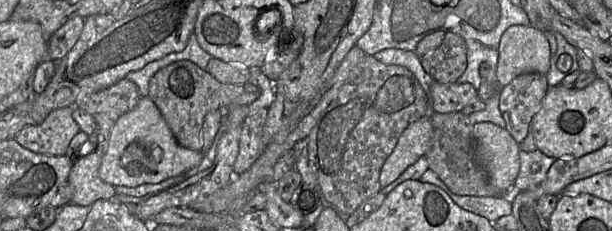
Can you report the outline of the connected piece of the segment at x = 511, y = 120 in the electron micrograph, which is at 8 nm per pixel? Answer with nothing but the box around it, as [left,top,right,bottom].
[499,73,549,143]

